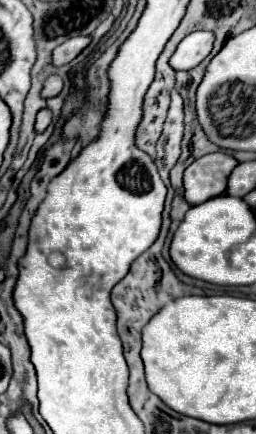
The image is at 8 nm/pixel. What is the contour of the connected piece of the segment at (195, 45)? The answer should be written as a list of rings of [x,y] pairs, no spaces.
[[[194,31],[180,41],[178,49],[174,51],[174,55],[170,59],[170,65],[176,71],[194,69],[210,55],[212,47],[214,47],[214,33],[212,31]]]

